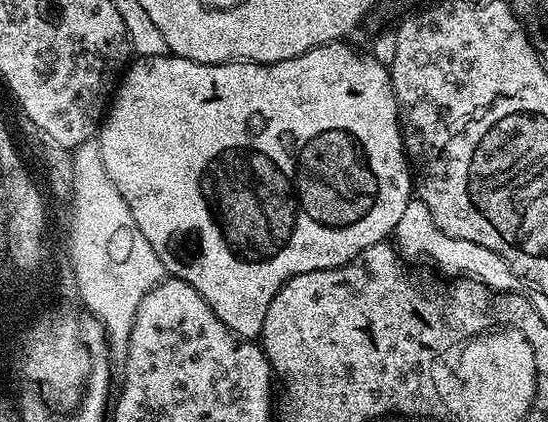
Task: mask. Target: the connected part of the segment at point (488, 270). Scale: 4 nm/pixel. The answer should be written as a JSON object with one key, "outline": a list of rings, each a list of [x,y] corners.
{"outline":[[[419,198],[409,200],[402,218],[398,218],[394,244],[405,261],[424,260],[429,256],[434,263],[440,264],[448,278],[475,278],[500,294],[513,291],[517,287],[518,278],[508,269],[508,263],[498,253],[490,251],[486,246],[447,236],[436,225],[430,210],[426,210]]]}

